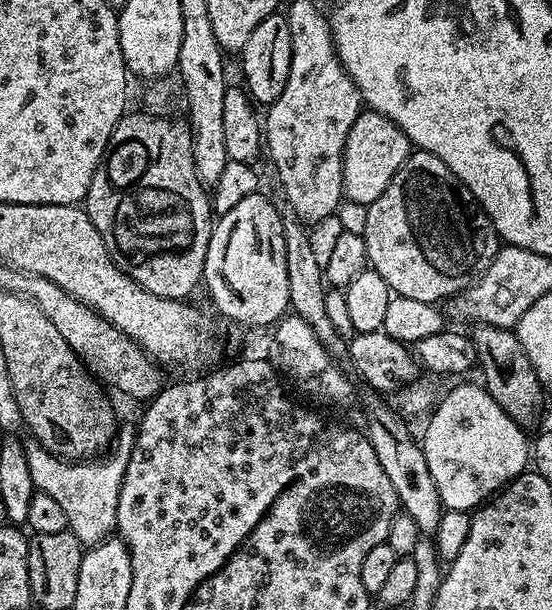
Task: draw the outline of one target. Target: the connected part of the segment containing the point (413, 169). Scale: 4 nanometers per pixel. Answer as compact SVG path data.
M421 150L411 151L404 166L400 166L392 182L388 182L388 190L384 190L384 194L380 194L380 198L376 198L365 212L366 225L361 225L360 231L366 240L369 267L384 278L394 296L416 298L416 302L437 305L469 288L480 279L484 270L488 270L500 247L494 223L488 219L476 198L468 189L460 187L452 170L448 170L440 158Z

